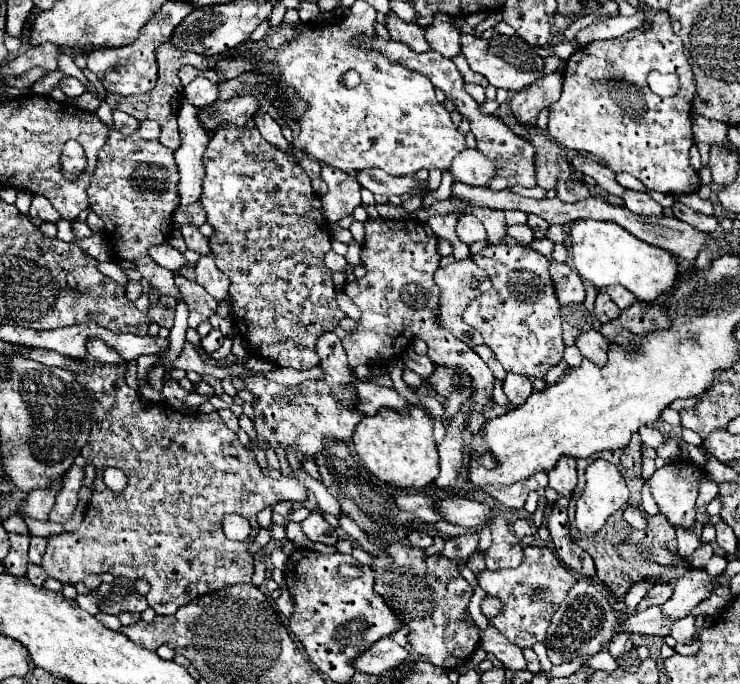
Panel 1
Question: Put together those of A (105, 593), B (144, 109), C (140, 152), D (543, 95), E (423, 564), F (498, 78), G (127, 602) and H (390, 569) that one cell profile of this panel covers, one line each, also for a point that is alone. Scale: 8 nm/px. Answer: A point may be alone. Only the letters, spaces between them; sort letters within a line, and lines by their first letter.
A G
B
C
D
E H
F

